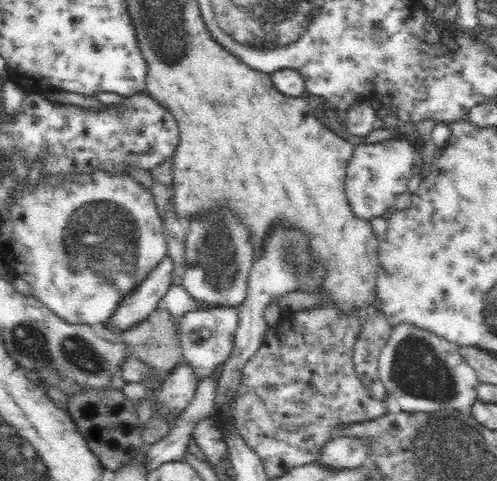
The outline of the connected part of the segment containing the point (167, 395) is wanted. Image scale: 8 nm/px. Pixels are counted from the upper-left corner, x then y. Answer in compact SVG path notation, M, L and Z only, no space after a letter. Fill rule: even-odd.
M182 360L166 378L162 392L155 392L162 402L162 413L179 414L195 397L200 375L196 369L185 360Z

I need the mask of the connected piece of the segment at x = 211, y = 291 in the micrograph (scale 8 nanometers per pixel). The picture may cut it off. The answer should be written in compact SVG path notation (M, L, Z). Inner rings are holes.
M214 202L210 208L194 212L186 220L185 264L187 271L184 286L190 299L196 300L198 306L207 306L207 309L208 306L240 307L247 296L247 284L254 261L258 258L260 242L255 241L255 236L244 224L241 214L233 210L227 202Z

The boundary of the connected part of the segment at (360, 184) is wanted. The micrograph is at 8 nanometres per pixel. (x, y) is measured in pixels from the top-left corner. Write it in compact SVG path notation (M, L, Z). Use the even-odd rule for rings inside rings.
M405 140L355 145L344 182L352 215L368 222L371 218L381 217L394 205L396 197L408 190L408 181L415 174L420 175L424 166L419 147L414 148Z

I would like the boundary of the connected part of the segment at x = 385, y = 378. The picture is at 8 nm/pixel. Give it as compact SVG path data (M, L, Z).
M412 322L392 328L390 339L377 358L379 380L406 412L434 412L440 409L468 410L477 399L477 373L457 351L458 344L422 329Z

